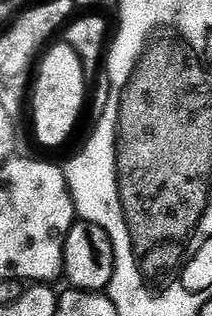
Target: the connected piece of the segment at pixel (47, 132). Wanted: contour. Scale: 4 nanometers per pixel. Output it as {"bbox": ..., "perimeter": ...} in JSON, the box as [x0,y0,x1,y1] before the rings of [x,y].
{"bbox":[33,42,88,148],"perimeter":[[[64,42],[51,43],[37,65],[33,80],[34,136],[44,147],[58,148],[73,134],[74,127],[77,126],[82,112],[84,116],[84,109],[88,104],[84,70],[76,50],[72,50],[72,46]]]}

